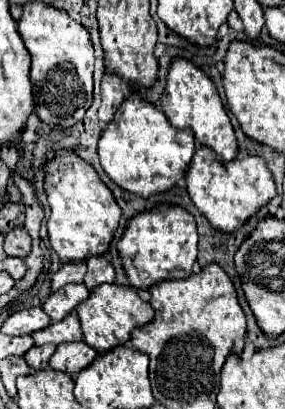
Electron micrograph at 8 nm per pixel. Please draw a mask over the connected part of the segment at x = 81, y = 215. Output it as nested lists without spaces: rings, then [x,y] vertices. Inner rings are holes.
[[[60,151],[44,171],[44,189],[52,209],[52,215],[48,219],[48,237],[60,261],[72,263],[86,261],[92,255],[104,255],[122,217],[122,209],[114,201],[110,189],[100,181],[98,173],[74,151]]]

